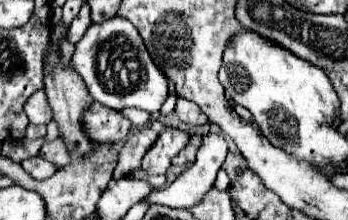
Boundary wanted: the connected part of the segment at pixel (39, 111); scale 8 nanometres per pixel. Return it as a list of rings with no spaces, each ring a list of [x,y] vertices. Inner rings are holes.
[[[40,89],[36,91],[34,95],[28,97],[28,101],[24,103],[24,111],[28,115],[28,119],[32,123],[42,123],[42,125],[48,125],[52,121],[52,115],[50,115],[50,105],[48,105],[48,99],[46,99],[46,91]]]

